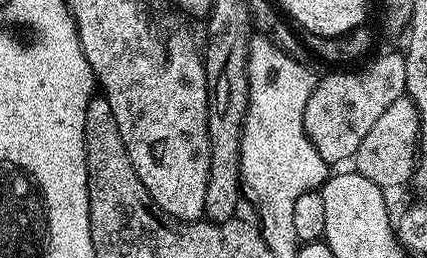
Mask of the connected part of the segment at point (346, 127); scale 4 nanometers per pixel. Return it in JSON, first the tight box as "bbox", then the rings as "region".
{"bbox":[302,54,405,165],"region":[[[404,54],[385,55],[366,67],[356,69],[333,69],[330,75],[316,80],[311,97],[303,109],[302,127],[311,145],[323,157],[325,162],[336,165],[352,160],[357,154],[363,137],[371,130],[371,125],[379,121],[383,109],[391,105],[405,90],[405,57]]]}

